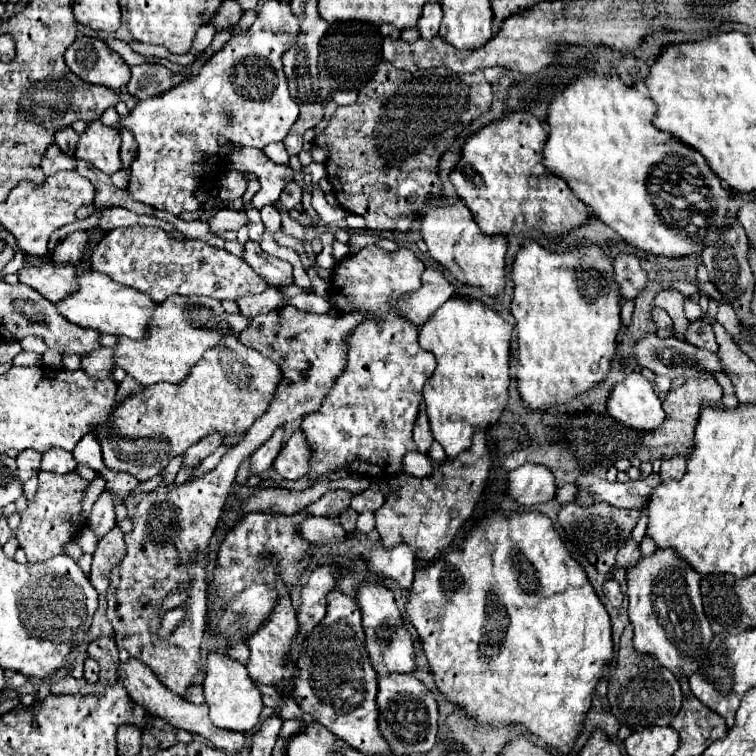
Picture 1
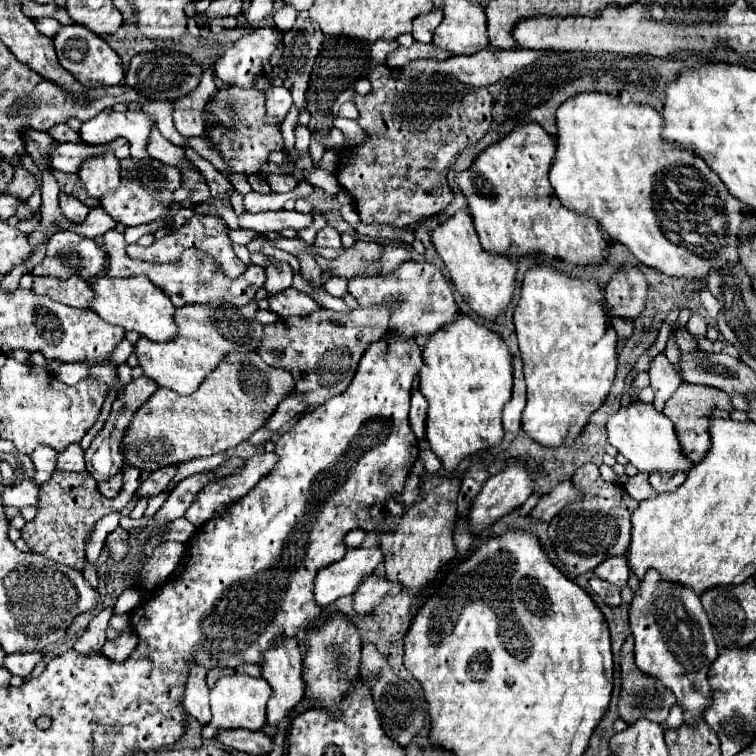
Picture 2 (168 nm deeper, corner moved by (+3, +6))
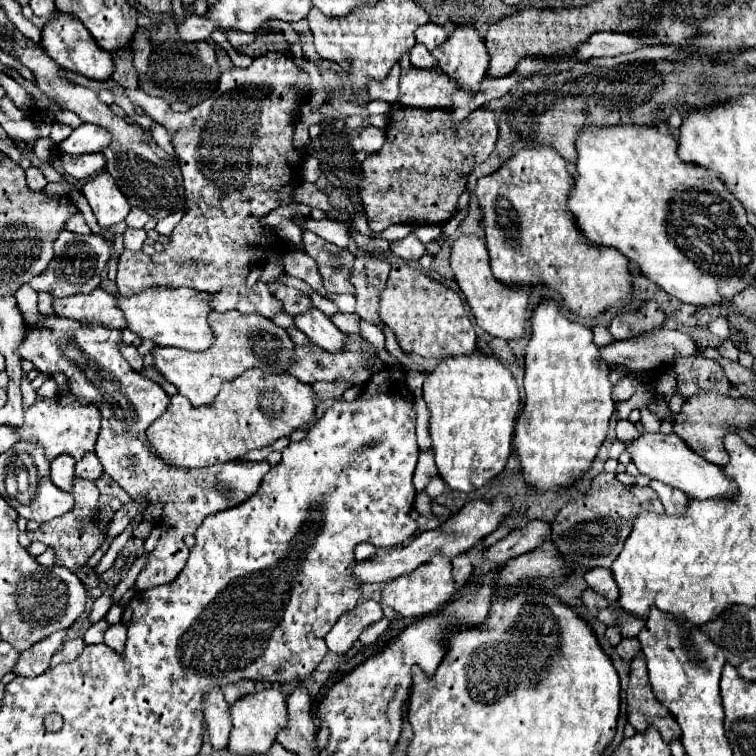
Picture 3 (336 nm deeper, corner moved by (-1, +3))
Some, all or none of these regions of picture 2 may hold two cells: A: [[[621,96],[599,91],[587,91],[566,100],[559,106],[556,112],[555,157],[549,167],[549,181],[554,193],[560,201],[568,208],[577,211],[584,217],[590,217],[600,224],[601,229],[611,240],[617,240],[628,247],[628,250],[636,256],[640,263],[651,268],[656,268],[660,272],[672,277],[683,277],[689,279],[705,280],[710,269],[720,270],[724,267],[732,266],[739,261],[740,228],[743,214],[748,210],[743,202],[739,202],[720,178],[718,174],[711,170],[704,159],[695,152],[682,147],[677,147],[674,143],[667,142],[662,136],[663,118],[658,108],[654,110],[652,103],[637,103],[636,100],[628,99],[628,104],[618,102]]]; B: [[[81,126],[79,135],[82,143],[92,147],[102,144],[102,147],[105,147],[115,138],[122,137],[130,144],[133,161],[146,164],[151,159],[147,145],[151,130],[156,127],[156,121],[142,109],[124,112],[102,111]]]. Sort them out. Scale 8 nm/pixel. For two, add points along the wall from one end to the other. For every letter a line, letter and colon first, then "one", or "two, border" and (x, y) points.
A: one
B: one

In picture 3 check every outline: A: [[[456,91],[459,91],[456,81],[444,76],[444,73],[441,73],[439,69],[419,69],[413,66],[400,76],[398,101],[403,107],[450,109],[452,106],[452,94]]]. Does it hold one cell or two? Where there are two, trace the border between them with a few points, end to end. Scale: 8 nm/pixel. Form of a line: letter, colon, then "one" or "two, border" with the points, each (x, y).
A: one

